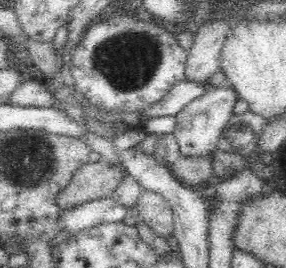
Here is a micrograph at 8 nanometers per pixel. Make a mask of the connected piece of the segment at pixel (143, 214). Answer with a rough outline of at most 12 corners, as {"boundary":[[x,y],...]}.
{"boundary":[[143,189],[135,211],[153,232],[173,241],[172,208]]}

